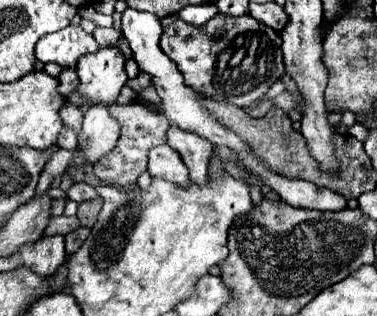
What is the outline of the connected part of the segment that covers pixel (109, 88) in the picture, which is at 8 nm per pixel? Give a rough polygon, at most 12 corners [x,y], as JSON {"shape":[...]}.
{"shape":[[115,46],[75,66],[89,106],[111,106],[127,82]]}

